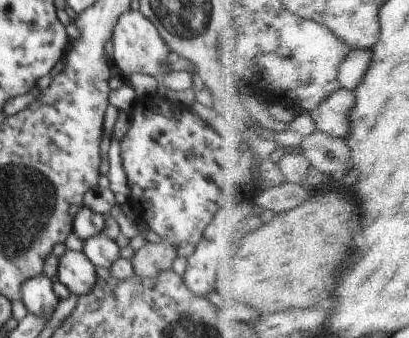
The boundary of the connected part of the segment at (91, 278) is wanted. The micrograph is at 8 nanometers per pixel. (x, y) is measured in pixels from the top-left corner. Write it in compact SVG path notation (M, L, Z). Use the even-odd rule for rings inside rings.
M68 249L58 260L57 278L69 292L80 297L93 290L98 276L94 264L84 252Z

